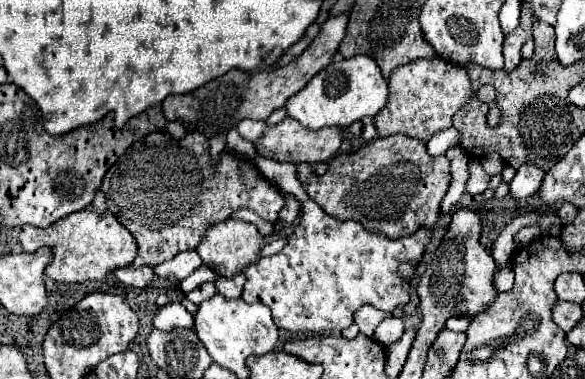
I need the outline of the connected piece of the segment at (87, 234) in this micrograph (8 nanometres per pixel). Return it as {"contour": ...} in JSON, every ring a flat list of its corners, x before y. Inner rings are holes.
{"contour":[[101,191,95,193,95,199,89,207,71,213,47,229,39,229,35,225,25,225,19,235,19,243,25,253,37,251,37,247,49,245,53,247,53,263,47,265,45,275,53,281,61,283,83,283,87,279,103,279,107,273,131,265,137,257,137,243,131,233,115,219,113,213,107,211,105,195]]}

